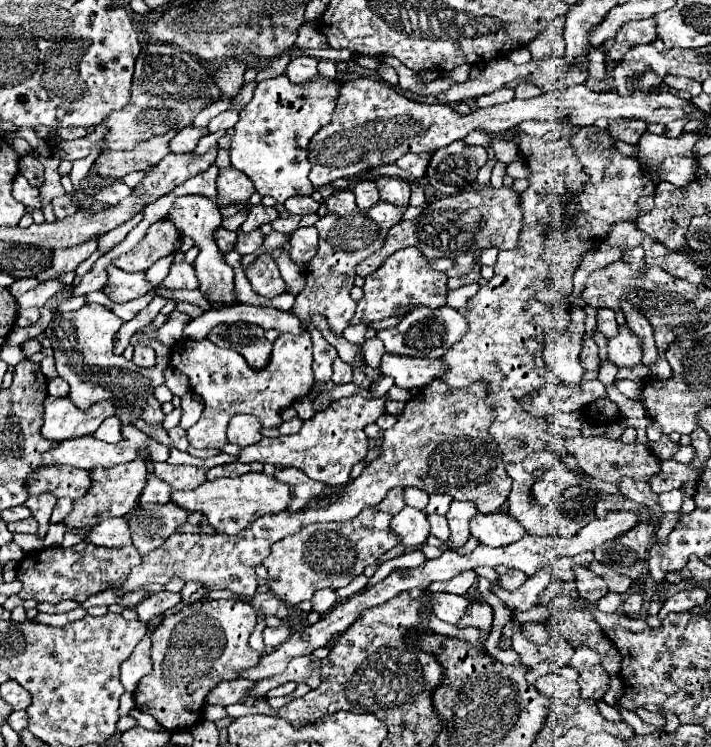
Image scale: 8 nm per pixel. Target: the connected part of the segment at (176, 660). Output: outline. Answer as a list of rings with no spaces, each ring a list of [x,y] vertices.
[[[207,601],[207,603],[195,603],[179,609],[169,619],[163,619],[163,623],[155,629],[151,635],[151,659],[153,659],[153,671],[145,675],[135,691],[135,705],[143,713],[153,715],[167,731],[191,731],[203,721],[203,709],[207,703],[207,693],[219,685],[219,681],[233,681],[239,679],[239,673],[245,669],[251,669],[259,663],[259,653],[249,647],[249,637],[253,633],[253,627],[257,623],[255,609],[249,607],[243,601]]]

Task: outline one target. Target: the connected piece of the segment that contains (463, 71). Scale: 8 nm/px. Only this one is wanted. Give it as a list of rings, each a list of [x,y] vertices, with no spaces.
[[[463,64],[453,71],[445,71],[445,73],[439,73],[439,77],[449,77],[449,79],[453,79],[455,83],[465,83],[467,79],[469,79],[471,66],[467,64]]]

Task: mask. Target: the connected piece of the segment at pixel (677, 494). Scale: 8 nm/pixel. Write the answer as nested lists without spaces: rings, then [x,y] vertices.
[[[675,489],[675,491],[669,491],[669,493],[661,493],[659,503],[665,511],[679,511],[681,505],[683,505],[683,491]]]

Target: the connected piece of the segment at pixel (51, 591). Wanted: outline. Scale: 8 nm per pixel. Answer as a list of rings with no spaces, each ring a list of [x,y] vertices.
[[[81,541],[69,549],[65,547],[51,547],[35,551],[33,557],[27,557],[17,569],[17,581],[23,583],[19,593],[21,599],[35,599],[47,603],[61,603],[61,601],[85,601],[89,595],[101,593],[107,589],[109,583],[121,585],[129,571],[139,565],[141,557],[133,545],[109,549],[109,547],[95,547],[87,541]]]

